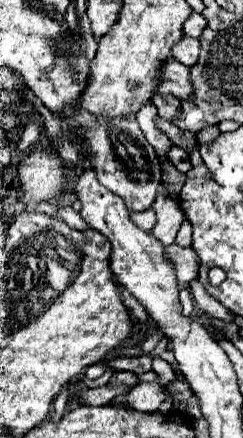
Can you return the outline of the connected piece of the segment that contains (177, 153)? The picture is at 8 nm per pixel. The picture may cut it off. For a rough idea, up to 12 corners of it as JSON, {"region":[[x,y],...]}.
{"region":[[179,146],[167,150],[169,160],[179,172],[191,170],[189,154]]}

